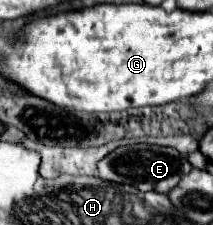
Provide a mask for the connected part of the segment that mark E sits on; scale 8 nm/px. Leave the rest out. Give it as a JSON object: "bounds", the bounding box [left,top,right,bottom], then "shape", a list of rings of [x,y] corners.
{"bounds":[98,145,192,193],"shape":[[[156,145],[118,147],[98,163],[98,173],[104,181],[126,183],[138,187],[140,191],[158,191],[158,193],[172,191],[180,183],[182,175],[188,175],[190,171],[192,165],[188,163],[188,157],[184,153],[172,147],[156,147]]]}

